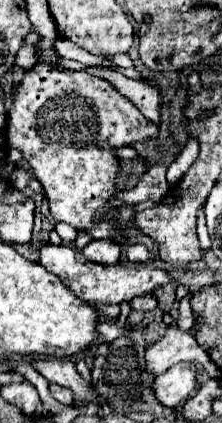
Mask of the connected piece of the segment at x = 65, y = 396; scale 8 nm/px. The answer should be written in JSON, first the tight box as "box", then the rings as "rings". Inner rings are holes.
{"box":[50,384,74,406],"rings":[[[50,384],[50,394],[60,402],[60,404],[66,404],[66,406],[70,406],[74,400],[72,400],[72,392],[70,390],[64,390],[64,388],[60,388],[60,386],[52,386]]]}

